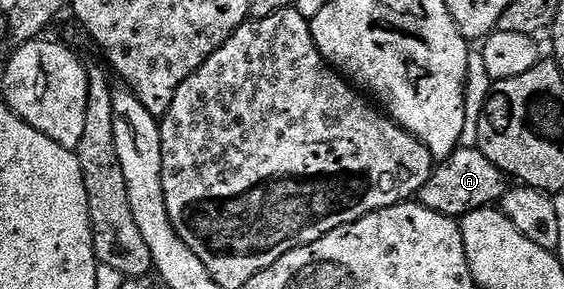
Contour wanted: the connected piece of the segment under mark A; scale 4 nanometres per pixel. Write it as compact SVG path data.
M458 147L434 168L427 183L423 183L419 204L444 217L460 219L476 209L496 206L506 196L505 181L506 174L495 167L495 163L491 163L491 159L487 159L480 149Z

